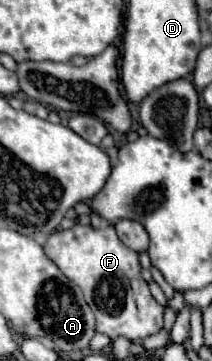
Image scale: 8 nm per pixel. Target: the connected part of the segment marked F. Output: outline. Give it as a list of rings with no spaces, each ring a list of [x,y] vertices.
[[[75,225],[65,231],[55,231],[43,247],[63,275],[81,287],[85,301],[97,317],[99,333],[105,333],[111,339],[125,335],[127,339],[137,341],[163,329],[163,307],[153,299],[147,281],[141,277],[139,255],[121,243],[111,225],[103,229]]]

